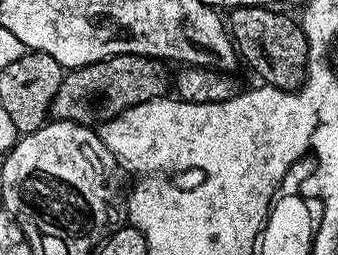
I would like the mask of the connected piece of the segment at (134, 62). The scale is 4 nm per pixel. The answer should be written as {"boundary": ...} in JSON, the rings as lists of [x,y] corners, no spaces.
{"boundary":[[[123,53],[107,57],[101,61],[95,61],[89,65],[83,65],[80,69],[67,70],[58,87],[58,95],[52,100],[51,116],[58,121],[69,121],[89,127],[99,127],[106,121],[114,121],[118,115],[122,115],[130,107],[138,107],[147,101],[159,101],[170,89],[169,66],[165,62],[154,57],[143,57],[133,53]]]}

